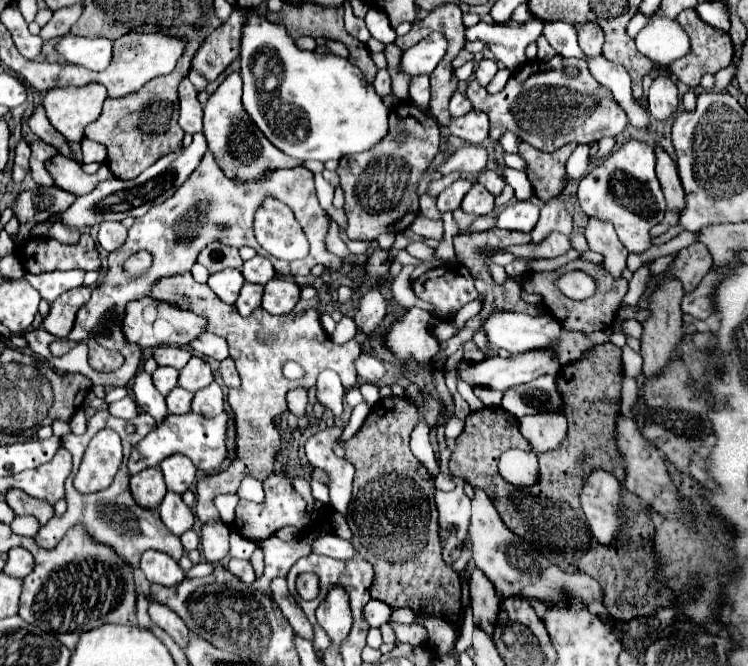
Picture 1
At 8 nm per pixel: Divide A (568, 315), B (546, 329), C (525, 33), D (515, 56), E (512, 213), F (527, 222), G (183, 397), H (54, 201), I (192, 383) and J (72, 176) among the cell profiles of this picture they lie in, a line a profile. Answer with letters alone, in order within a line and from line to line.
A
B
C D
E F
G
H
I
J

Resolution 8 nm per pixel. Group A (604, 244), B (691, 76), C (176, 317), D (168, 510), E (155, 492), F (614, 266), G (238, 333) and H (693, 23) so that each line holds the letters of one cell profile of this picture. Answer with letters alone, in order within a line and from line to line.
A F
B H
C
D
E
G

